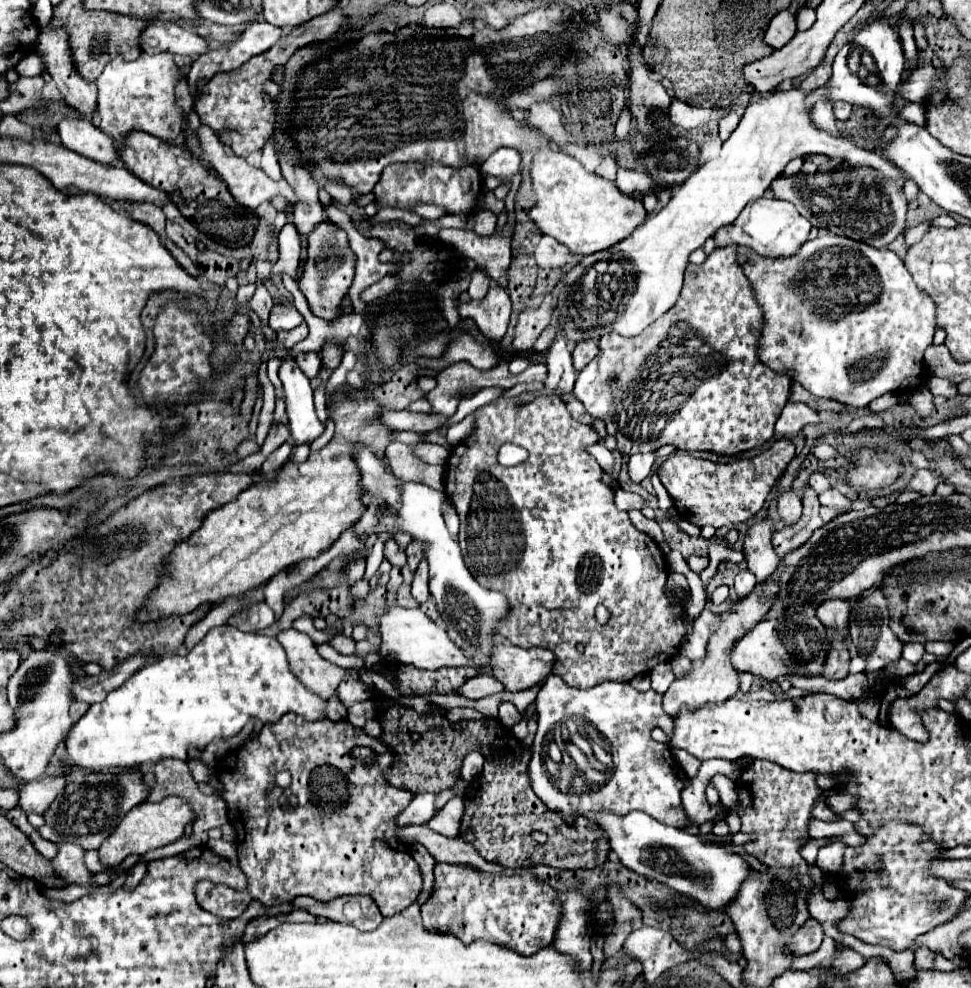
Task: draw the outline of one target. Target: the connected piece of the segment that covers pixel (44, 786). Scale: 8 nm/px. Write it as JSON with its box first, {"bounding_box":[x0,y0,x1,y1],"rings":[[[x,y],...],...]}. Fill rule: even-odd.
{"bounding_box":[20,775,66,815],"rings":[[[48,775],[40,777],[38,781],[32,781],[32,783],[26,783],[26,785],[20,785],[20,807],[30,813],[38,813],[42,815],[50,803],[62,795],[64,791],[64,785],[66,785],[66,779],[64,777],[58,777],[58,779],[52,779]]]}

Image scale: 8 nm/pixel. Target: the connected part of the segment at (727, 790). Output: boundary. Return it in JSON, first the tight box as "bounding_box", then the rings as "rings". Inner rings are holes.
{"bounding_box":[712,775,738,809],"rings":[[[724,775],[712,777],[712,783],[714,783],[714,787],[716,787],[718,793],[720,793],[722,805],[726,805],[726,809],[730,809],[730,805],[734,805],[734,801],[738,801],[738,787],[736,787],[736,783],[730,781],[730,779],[724,777]]]}

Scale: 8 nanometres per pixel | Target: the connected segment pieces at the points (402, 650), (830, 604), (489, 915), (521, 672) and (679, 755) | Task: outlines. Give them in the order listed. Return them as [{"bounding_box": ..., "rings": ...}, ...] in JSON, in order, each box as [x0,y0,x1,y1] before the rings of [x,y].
[{"bounding_box":[378,605,468,671],"rings":[[[390,605],[388,611],[378,619],[380,627],[380,653],[382,657],[402,663],[402,665],[414,665],[418,669],[428,669],[436,671],[440,667],[460,667],[468,665],[462,649],[454,645],[454,641],[446,635],[446,631],[436,625],[428,615],[424,615],[420,609],[402,609],[398,605]]]},{"bounding_box":[816,599,850,637],"rings":[[[842,599],[824,601],[816,613],[818,613],[818,619],[822,621],[824,627],[838,631],[842,637],[848,635],[848,615],[850,615],[848,601],[842,601]]]},{"bounding_box":[422,863,560,955],"rings":[[[438,863],[434,869],[434,875],[436,875],[434,893],[428,899],[428,903],[422,905],[422,919],[426,929],[438,931],[438,933],[452,933],[458,939],[462,939],[462,935],[476,935],[476,939],[492,941],[496,945],[508,947],[522,955],[532,955],[538,949],[552,945],[558,921],[560,921],[560,905],[556,903],[558,893],[548,883],[534,879],[530,869],[526,869],[524,875],[518,875],[518,873],[490,875],[468,867]]]},{"bounding_box":[492,643,554,693],"rings":[[[504,643],[492,647],[494,677],[512,693],[542,683],[552,673],[554,661],[554,653],[540,647],[520,649]]]},{"bounding_box":[672,749,702,777],"rings":[[[672,749],[672,753],[674,753],[674,757],[678,759],[678,763],[682,765],[682,769],[686,771],[688,777],[696,777],[696,775],[698,775],[698,769],[700,769],[702,761],[698,761],[696,757],[690,757],[690,753],[680,751],[680,749]]]}]

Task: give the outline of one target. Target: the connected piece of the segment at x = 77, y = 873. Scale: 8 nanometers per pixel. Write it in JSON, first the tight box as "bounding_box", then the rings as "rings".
{"bounding_box":[52,843,92,885],"rings":[[[60,843],[60,853],[52,859],[54,869],[64,877],[68,885],[88,885],[92,881],[92,873],[84,865],[84,849],[74,843]]]}

